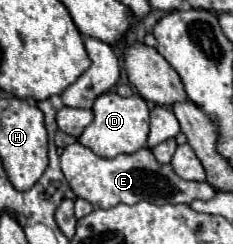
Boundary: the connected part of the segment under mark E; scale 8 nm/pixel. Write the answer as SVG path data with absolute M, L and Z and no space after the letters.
M74 143L64 149L60 157L60 167L76 197L90 201L94 207L114 207L118 203L134 205L138 201L148 201L154 205L178 205L192 203L194 199L212 199L216 195L216 191L206 181L186 181L180 175L176 175L172 165L158 163L148 147L138 149L130 155L104 159L98 157L92 149Z

